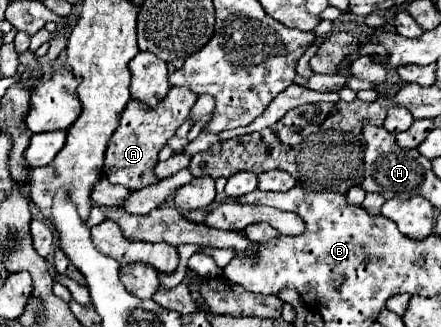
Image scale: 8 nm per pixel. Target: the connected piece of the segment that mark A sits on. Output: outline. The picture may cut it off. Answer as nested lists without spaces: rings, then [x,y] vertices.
[[[170,88],[166,98],[154,108],[132,98],[126,104],[124,112],[120,114],[120,124],[108,142],[104,168],[102,168],[104,176],[112,184],[122,184],[128,190],[140,190],[144,186],[156,184],[158,176],[154,174],[154,166],[158,164],[158,152],[174,136],[178,126],[188,118],[196,100],[198,100],[198,94],[194,94],[188,88]]]

